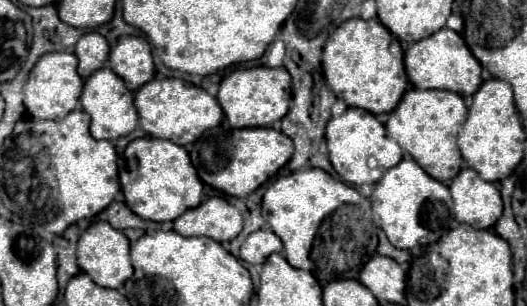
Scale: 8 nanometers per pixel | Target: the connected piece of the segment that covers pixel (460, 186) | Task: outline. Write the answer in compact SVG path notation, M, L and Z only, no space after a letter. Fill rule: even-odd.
M463 168L451 180L451 196L457 220L475 228L493 226L503 212L498 186L483 180L473 168Z

